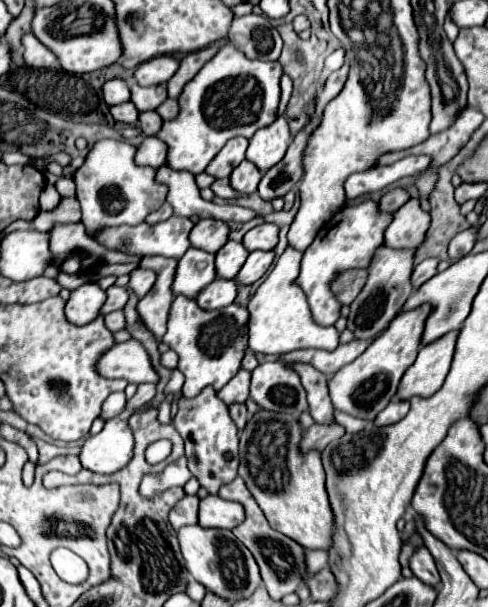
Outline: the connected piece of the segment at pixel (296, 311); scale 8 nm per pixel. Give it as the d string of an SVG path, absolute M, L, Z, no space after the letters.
M288 246L284 254L278 258L276 266L270 270L266 280L258 286L254 296L250 298L248 312L248 348L252 352L262 354L288 354L300 348L324 348L324 350L336 350L340 346L340 332L330 326L320 326L314 322L310 306L306 302L304 292L292 282L300 272L304 252Z

